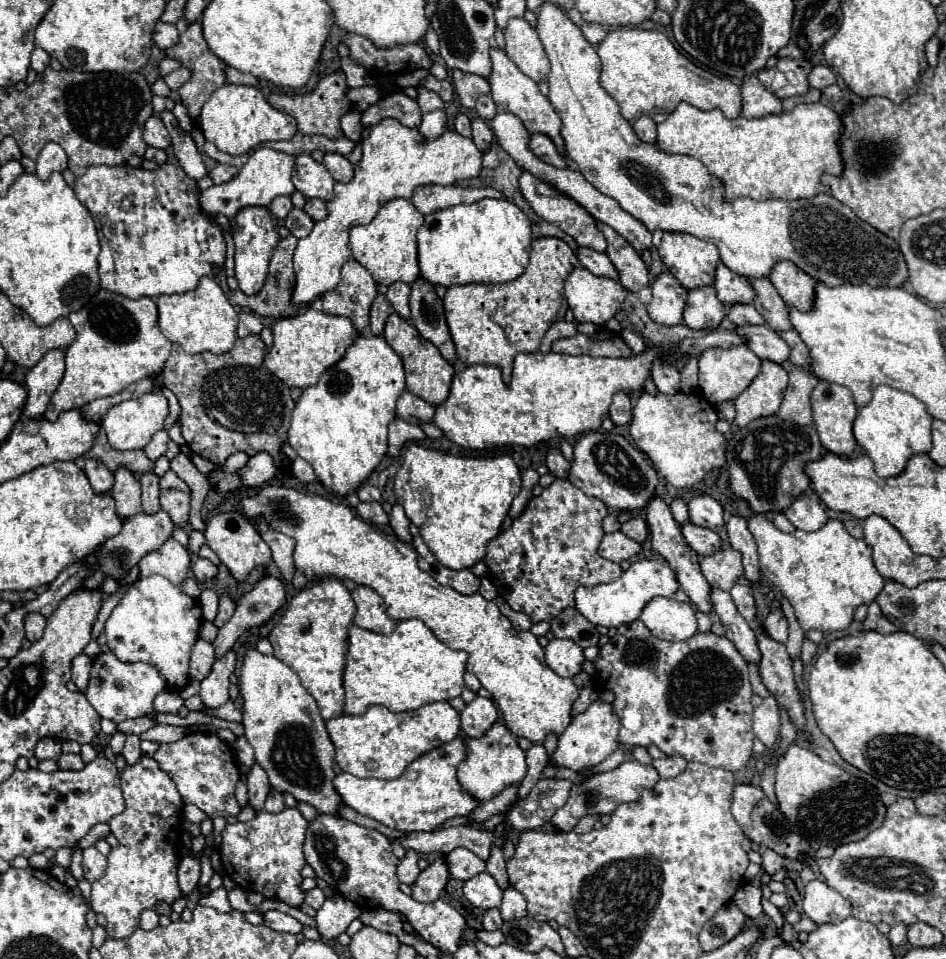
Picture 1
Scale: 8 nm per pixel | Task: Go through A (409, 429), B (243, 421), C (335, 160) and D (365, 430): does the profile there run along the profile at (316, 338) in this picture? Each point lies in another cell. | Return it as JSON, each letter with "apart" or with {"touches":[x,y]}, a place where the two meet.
{"A":"apart","B":{"touches":[274,372]},"C":"apart","D":{"touches":[332,365]}}

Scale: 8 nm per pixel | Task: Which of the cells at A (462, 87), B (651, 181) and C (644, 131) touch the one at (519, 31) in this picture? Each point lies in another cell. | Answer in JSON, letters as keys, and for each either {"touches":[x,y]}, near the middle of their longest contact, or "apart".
{"A":"apart","B":{"touches":[544,51]},"C":"apart"}

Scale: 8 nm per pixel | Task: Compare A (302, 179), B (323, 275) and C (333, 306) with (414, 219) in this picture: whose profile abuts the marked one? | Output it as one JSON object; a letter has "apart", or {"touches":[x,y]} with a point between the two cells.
{"A":"apart","B":{"touches":[370,221]},"C":{"touches":[366,268]}}

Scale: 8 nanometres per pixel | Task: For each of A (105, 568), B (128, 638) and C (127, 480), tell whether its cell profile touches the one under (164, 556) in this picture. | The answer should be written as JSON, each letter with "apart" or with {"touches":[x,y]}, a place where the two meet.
{"A":{"touches":[154,549]},"B":{"touches":[162,576]},"C":"apart"}

